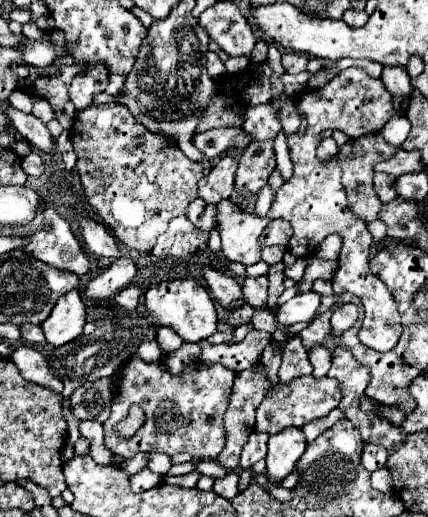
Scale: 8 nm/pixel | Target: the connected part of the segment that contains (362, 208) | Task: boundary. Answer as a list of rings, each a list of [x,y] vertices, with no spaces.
[[[371,133],[359,139],[349,139],[341,151],[339,151],[339,161],[341,161],[341,169],[343,169],[343,177],[341,183],[347,191],[347,199],[349,199],[349,209],[353,211],[355,217],[363,219],[365,223],[377,219],[377,213],[381,209],[381,201],[377,199],[377,195],[373,193],[371,185],[373,185],[373,165],[377,161],[385,161],[385,157],[391,157],[399,147],[391,147],[383,141],[381,133]]]

